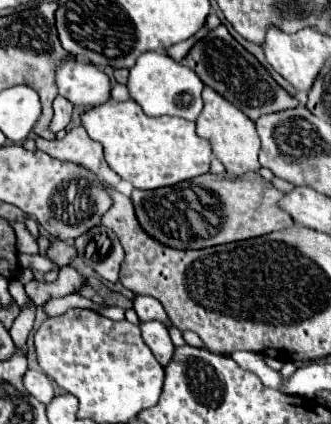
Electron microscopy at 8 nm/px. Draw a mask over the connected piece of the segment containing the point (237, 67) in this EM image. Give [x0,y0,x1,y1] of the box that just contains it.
[181,25,299,121]

